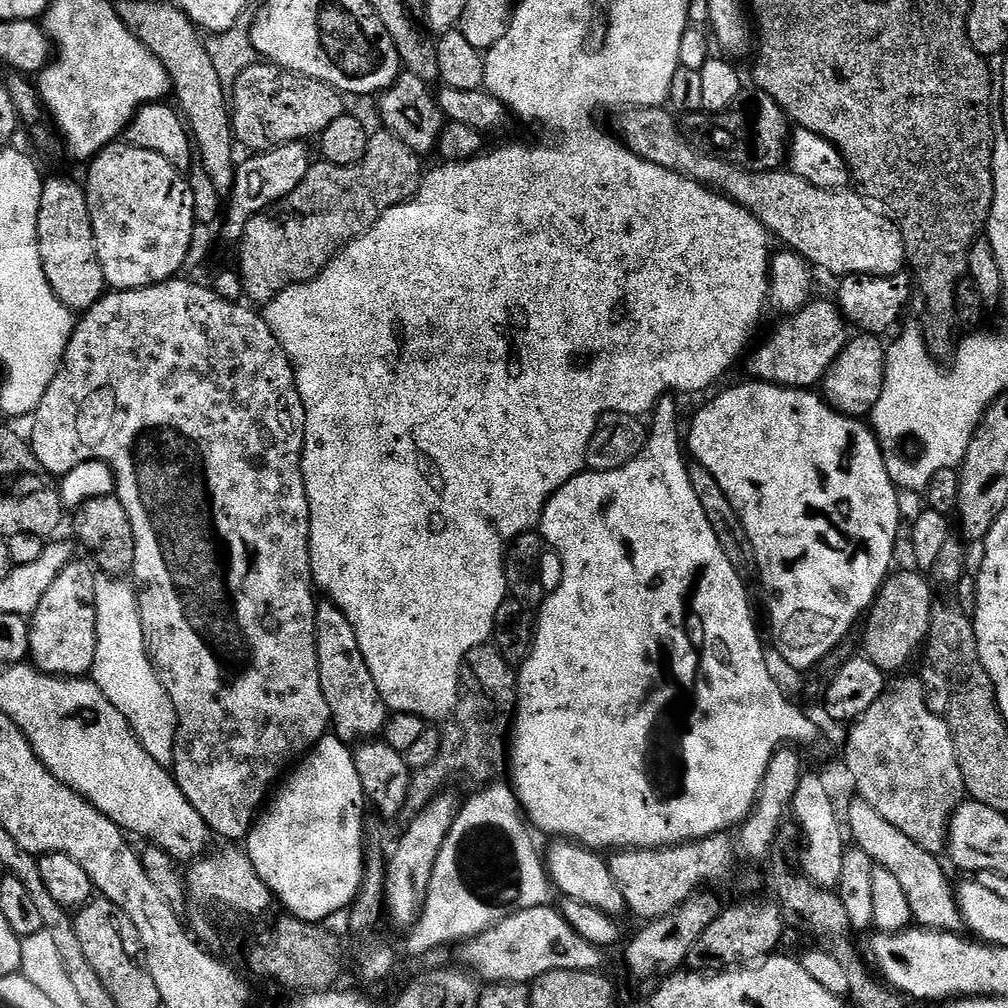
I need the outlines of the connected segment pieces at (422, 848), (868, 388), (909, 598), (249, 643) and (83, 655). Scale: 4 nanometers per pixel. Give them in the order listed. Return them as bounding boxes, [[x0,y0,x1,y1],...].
[[384,790,461,930],[822,334,886,418],[862,570,934,674],[30,278,330,842],[28,559,97,678]]

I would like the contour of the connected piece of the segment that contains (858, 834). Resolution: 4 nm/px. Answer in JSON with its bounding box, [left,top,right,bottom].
[846,798,962,932]

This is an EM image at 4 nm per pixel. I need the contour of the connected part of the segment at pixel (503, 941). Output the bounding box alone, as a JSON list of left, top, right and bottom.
[458,906,602,985]

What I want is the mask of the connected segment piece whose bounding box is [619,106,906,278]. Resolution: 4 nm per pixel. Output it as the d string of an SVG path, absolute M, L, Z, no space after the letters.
M664 106L629 108L625 116L628 117L620 124L619 139L622 144L624 139L627 151L646 162L654 162L654 166L687 176L695 184L727 196L733 204L740 204L758 217L761 226L775 239L777 236L784 243L781 245L790 246L809 265L833 272L836 278L894 276L905 271L904 239L899 224L873 207L859 191L822 190L810 186L791 170L747 172L727 158L707 155L688 141L677 117Z

